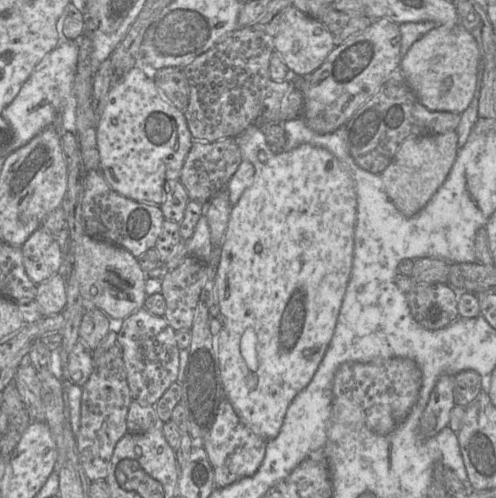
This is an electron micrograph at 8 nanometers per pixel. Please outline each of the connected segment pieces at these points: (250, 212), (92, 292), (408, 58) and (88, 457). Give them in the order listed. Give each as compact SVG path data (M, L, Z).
M254 123L235 137L242 160L250 162L255 168L252 184L242 193L232 207L227 229L223 237L220 262L215 287L219 303L220 330L215 336L215 351L218 355L220 377L225 397L231 403L241 421L256 435L271 440L282 427L287 409L294 398L312 380L332 340L340 308L347 287L353 256L353 232L355 222L355 187L347 167L328 150L311 144L280 153L273 153L266 141L265 134Z
M85 233L75 247L72 268L80 294L87 305L103 311L114 323L118 324L133 312L144 308L147 296L145 293L146 274L141 270L137 258L128 250L103 240L93 239Z
M458 23L454 27L437 25L412 44L401 58L399 68L417 99L432 111L446 111L462 114L474 96L479 69L479 48L475 38Z
M118 344L94 360L93 370L81 388L81 417L76 435L80 463L90 482L105 480L116 443L128 432L126 418L132 402L122 350Z

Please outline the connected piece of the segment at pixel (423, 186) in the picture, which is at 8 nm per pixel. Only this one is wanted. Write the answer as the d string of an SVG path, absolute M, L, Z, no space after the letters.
M456 131L413 136L402 142L380 174L386 194L401 214L412 217L428 203L447 178L458 151Z

